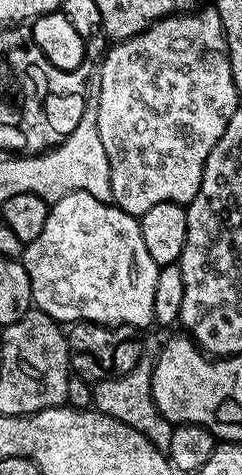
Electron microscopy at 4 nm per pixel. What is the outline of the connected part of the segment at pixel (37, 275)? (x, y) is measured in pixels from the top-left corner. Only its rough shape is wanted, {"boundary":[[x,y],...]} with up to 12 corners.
{"boundary":[[73,191],[21,260],[59,324],[143,329],[141,222]]}

